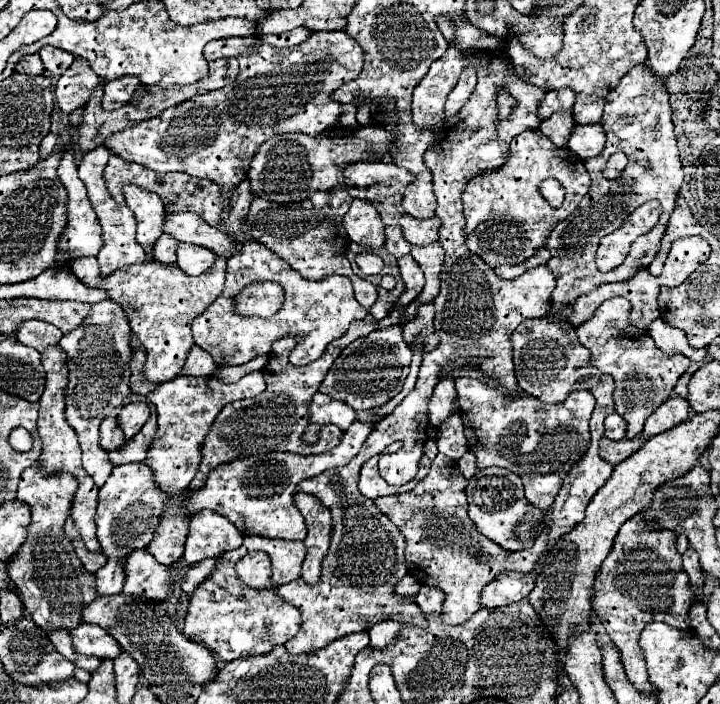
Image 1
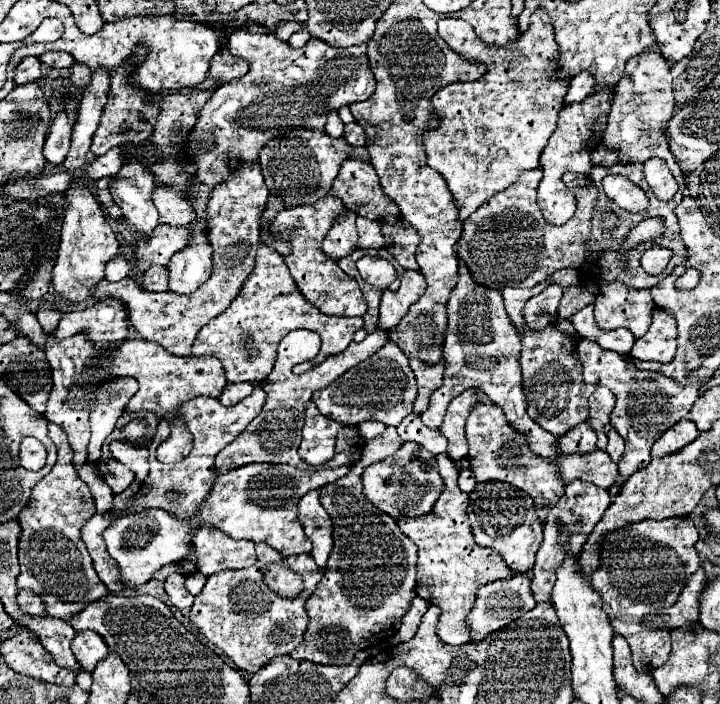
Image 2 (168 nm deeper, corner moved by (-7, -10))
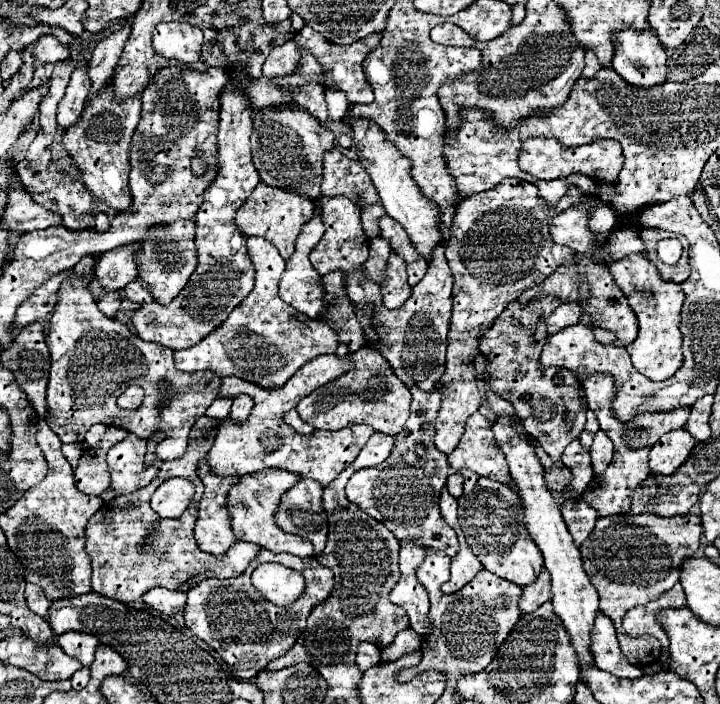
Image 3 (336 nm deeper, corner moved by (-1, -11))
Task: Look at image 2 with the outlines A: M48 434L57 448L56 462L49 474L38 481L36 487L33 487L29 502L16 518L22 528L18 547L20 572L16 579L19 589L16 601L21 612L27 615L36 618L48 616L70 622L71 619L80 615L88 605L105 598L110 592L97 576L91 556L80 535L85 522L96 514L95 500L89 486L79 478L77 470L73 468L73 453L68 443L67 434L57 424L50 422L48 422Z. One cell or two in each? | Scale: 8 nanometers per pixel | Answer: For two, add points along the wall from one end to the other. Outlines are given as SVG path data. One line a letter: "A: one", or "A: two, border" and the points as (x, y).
A: two, border (19, 590), (27, 589), (35, 592), (44, 605), (46, 615)

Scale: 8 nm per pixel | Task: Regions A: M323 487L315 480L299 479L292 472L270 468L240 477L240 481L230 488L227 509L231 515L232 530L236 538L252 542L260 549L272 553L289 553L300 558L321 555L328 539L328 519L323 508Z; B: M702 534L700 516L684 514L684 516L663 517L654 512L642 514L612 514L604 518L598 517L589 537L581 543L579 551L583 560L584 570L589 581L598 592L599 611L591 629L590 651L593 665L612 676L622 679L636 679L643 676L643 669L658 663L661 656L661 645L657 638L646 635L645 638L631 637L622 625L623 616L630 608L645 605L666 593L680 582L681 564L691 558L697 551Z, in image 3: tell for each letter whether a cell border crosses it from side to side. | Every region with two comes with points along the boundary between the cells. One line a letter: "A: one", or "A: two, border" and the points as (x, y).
A: two, border (300, 479), (279, 498), (273, 518), (284, 531), (306, 537), (312, 543), (314, 555)
B: two, border (600, 611), (613, 623), (618, 644), (626, 659), (642, 669)

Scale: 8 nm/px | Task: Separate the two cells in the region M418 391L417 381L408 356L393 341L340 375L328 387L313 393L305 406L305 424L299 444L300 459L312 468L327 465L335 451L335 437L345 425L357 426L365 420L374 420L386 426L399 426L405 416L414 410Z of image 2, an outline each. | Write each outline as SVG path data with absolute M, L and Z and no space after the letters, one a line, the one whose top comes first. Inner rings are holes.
M393 341L340 375L328 387L313 393L312 401L325 417L347 425L357 426L365 420L374 420L386 426L399 426L405 416L414 410L418 391L417 381L408 356Z
M309 400L305 406L305 424L302 429L302 441L299 444L300 459L312 468L327 465L335 451L335 437L345 423L325 417Z

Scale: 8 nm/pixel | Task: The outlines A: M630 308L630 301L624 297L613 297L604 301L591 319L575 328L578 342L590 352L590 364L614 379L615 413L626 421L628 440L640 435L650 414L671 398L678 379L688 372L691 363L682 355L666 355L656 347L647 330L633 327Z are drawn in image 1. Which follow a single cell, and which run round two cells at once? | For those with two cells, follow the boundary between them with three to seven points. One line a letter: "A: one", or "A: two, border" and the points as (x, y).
A: one

